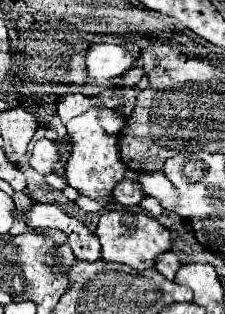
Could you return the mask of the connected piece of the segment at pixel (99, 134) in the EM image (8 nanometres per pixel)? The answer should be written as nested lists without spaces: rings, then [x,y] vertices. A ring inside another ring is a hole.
[[[91,108],[79,118],[73,118],[71,122],[67,122],[67,132],[73,138],[75,148],[69,158],[65,176],[73,188],[77,188],[83,196],[89,196],[89,198],[111,196],[115,184],[119,184],[125,178],[125,170],[127,170],[119,152],[119,134],[107,134],[99,124],[101,110],[105,108]]]

